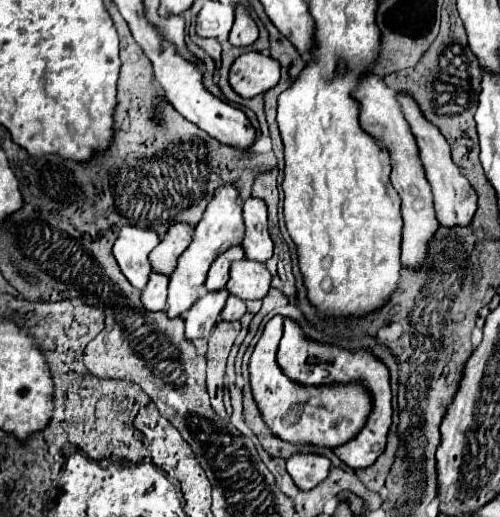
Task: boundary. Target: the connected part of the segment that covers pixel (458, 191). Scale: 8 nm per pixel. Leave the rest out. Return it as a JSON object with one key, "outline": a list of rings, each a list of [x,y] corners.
{"outline":[[[396,93],[396,101],[400,101],[402,113],[404,113],[404,117],[406,117],[406,121],[410,125],[410,129],[412,129],[412,135],[416,137],[422,167],[424,167],[426,179],[428,179],[432,195],[434,195],[436,219],[440,221],[440,225],[446,225],[446,227],[468,225],[472,221],[474,211],[476,211],[476,191],[472,189],[468,179],[460,173],[460,169],[454,165],[454,161],[450,157],[450,145],[446,143],[440,129],[436,129],[436,125],[426,121],[424,113],[420,113],[420,107],[412,101],[410,93]]]}

